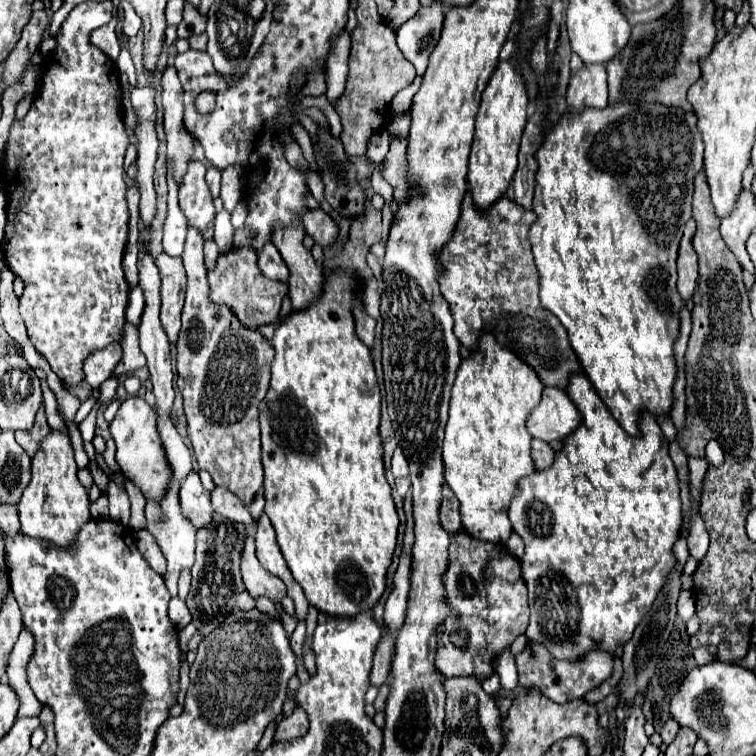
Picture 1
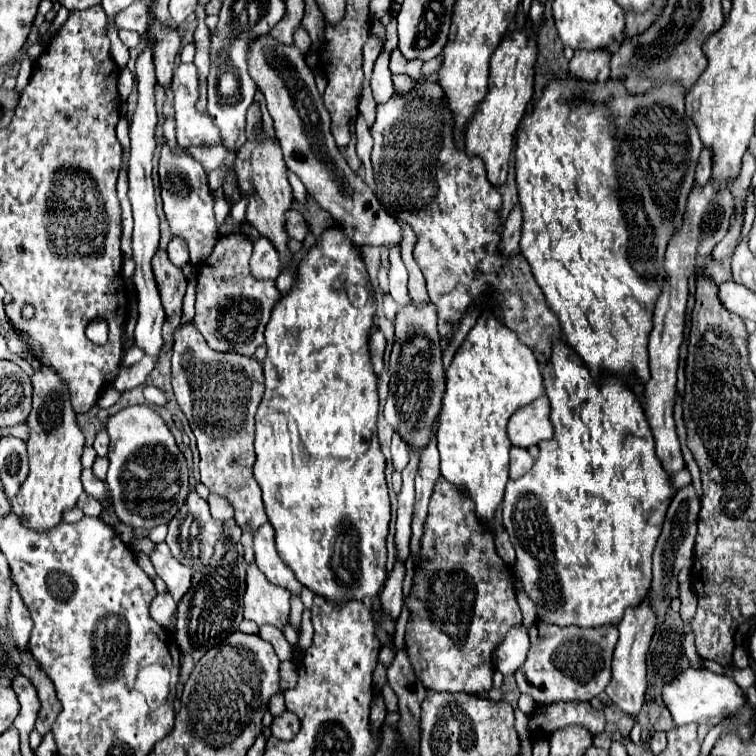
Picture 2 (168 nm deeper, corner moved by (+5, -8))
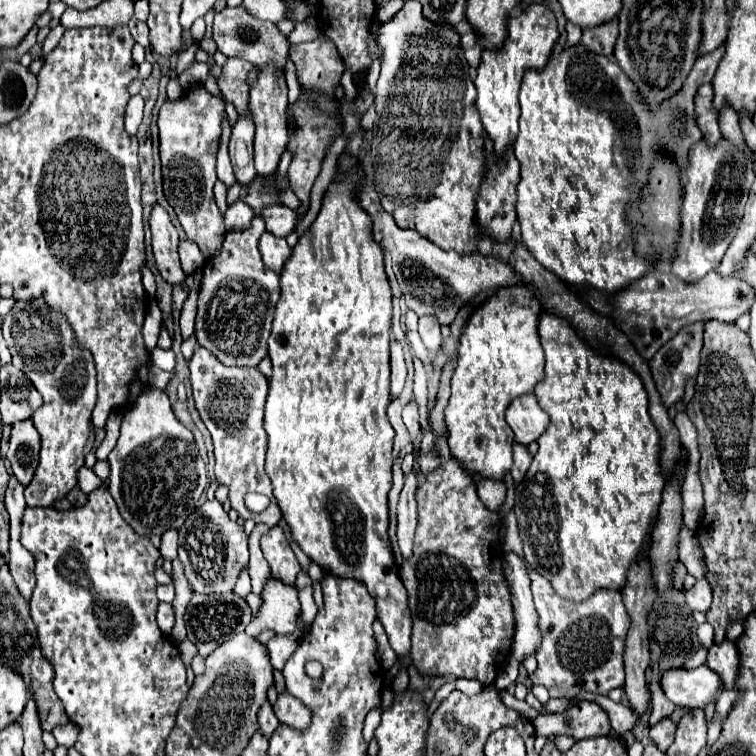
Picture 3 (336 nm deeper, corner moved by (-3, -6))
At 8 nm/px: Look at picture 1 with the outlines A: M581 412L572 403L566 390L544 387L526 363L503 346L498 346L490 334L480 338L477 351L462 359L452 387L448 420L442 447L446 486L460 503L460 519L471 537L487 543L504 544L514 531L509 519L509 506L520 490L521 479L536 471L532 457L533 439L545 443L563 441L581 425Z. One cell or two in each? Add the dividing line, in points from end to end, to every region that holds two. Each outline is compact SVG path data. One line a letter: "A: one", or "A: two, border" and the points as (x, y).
A: two, border (544, 387), (538, 405), (531, 411), (526, 420), (526, 429), (533, 438)

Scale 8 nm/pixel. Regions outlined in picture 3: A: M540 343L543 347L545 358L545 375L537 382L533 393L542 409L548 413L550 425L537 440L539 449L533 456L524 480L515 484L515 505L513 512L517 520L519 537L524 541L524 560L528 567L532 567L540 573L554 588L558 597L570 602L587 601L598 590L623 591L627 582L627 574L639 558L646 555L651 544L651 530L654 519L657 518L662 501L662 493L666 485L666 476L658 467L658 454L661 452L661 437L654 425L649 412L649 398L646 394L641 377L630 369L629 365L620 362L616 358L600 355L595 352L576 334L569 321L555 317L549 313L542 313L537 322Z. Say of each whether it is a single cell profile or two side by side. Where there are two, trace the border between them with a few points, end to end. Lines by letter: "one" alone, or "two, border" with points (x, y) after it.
A: one

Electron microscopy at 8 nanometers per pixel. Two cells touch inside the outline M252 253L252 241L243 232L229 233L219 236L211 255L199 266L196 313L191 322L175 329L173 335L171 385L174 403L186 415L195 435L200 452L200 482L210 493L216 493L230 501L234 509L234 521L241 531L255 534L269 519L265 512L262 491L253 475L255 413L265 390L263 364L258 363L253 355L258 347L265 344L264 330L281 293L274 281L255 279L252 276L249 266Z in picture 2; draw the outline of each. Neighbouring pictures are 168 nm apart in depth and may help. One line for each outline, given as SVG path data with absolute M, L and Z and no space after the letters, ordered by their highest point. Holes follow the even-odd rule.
M243 232L229 233L219 236L211 255L199 266L195 297L196 313L191 322L196 330L204 336L206 344L213 351L252 357L256 349L265 344L264 330L281 293L274 281L255 279L252 276L249 266L252 253L252 241Z
M187 322L175 329L173 338L173 354L171 361L171 385L174 403L186 415L197 449L199 449L200 482L210 493L216 493L228 499L234 509L234 521L241 531L254 533L269 522L266 515L262 491L254 479L253 465L255 462L255 413L262 402L265 390L263 364L258 363L254 356L248 357L236 353L220 353L213 351L206 344L204 336L196 330L192 322Z

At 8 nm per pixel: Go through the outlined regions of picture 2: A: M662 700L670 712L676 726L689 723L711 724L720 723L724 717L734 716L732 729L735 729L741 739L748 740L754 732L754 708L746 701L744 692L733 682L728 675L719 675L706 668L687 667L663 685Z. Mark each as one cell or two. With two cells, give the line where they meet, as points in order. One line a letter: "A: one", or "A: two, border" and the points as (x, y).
A: one

